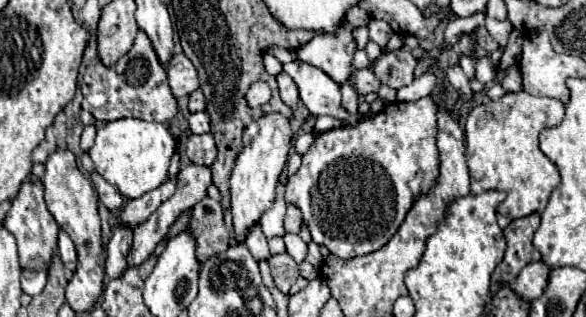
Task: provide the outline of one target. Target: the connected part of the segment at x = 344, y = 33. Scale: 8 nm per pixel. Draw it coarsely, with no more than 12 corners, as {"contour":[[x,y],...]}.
{"contour":[[346,23],[296,51],[336,83],[352,73],[356,41]]}

